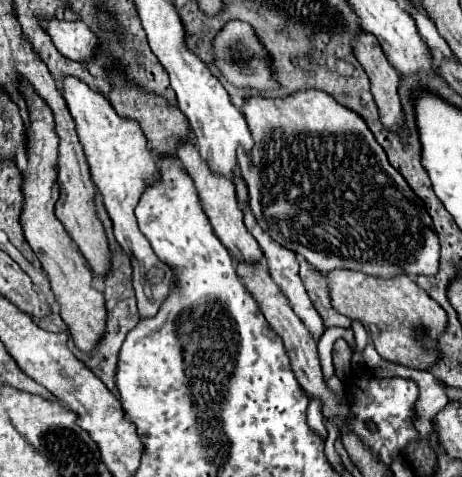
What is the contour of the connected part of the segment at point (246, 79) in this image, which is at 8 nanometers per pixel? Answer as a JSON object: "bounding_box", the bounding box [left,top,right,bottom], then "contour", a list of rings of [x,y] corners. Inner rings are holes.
{"bounding_box":[214,21,278,91],"contour":[[[230,21],[214,41],[214,55],[216,55],[216,65],[220,67],[222,75],[236,87],[250,87],[256,91],[266,91],[266,89],[276,89],[278,83],[272,83],[272,73],[268,69],[268,53],[258,41],[258,37],[252,33],[252,27],[244,21]]]}

